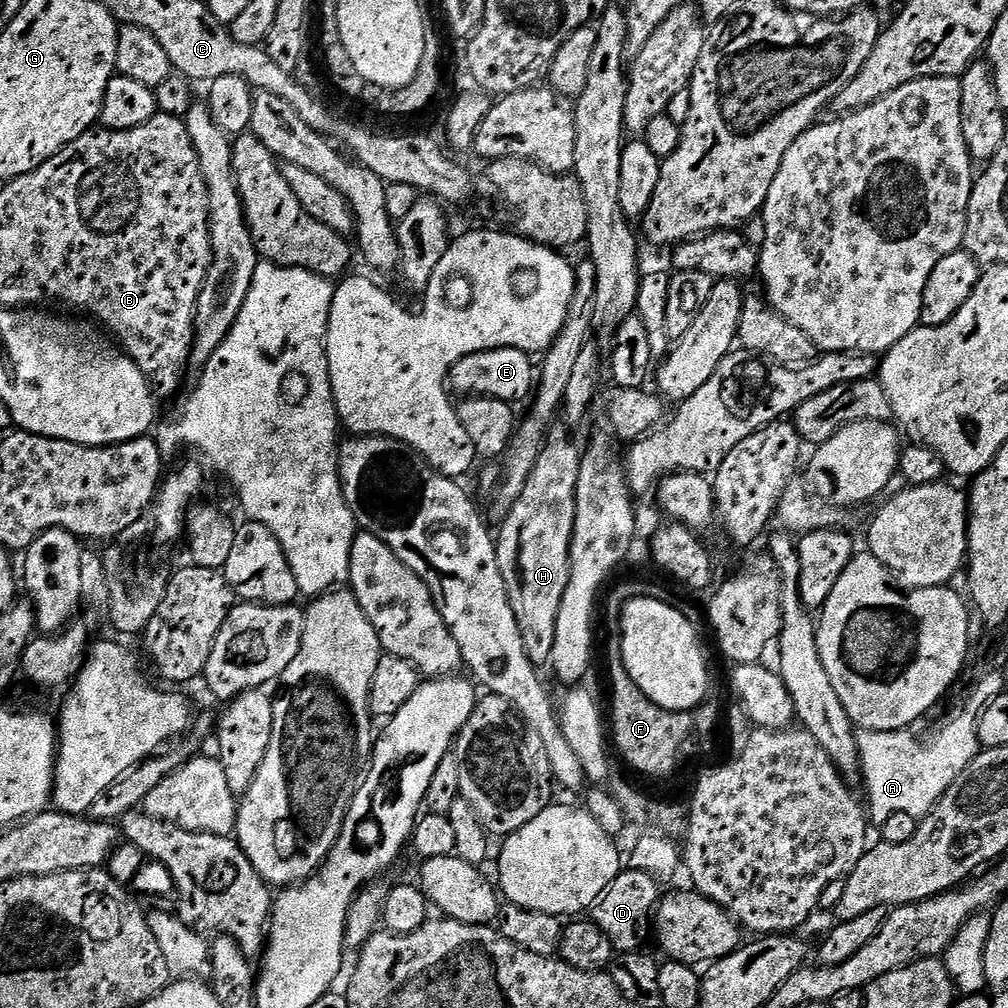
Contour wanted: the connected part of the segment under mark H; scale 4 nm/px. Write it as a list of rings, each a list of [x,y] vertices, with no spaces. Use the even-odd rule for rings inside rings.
[[[564,422],[553,423],[549,428],[538,460],[534,462],[534,470],[530,470],[530,478],[526,478],[526,486],[511,510],[503,517],[500,533],[495,533],[496,553],[498,554],[498,570],[502,570],[502,582],[506,582],[506,594],[510,598],[510,610],[514,610],[514,618],[518,622],[518,634],[522,634],[522,646],[537,666],[547,665],[554,650],[554,626],[558,622],[558,606],[562,602],[562,594],[566,594],[568,585],[568,559],[572,545],[572,527],[576,521],[576,487],[580,473],[581,445],[572,441],[569,425]]]

